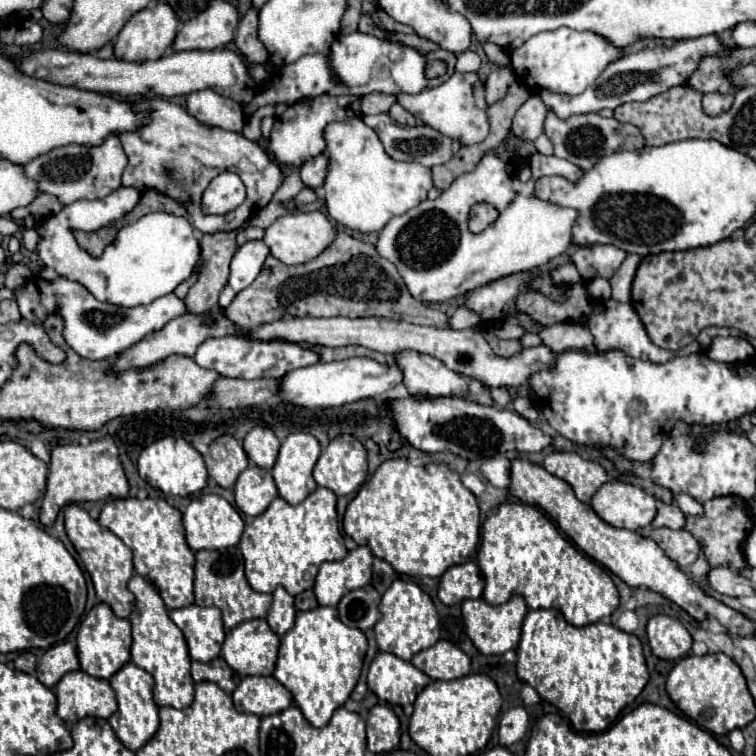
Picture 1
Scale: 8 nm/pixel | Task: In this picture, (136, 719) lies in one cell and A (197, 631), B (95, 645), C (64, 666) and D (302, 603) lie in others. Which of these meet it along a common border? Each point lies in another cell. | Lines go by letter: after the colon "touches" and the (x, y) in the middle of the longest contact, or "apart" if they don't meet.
A: apart
B: touches (119, 668)
C: apart
D: apart

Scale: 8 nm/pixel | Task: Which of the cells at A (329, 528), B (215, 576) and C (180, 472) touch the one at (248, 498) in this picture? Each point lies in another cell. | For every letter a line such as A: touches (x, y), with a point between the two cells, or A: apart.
A: touches (265, 508)
B: apart
C: apart

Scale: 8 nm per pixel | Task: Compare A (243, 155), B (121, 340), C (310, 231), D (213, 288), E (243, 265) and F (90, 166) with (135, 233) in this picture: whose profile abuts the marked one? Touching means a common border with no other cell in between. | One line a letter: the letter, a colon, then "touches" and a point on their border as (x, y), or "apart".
A: touches (192, 225)
B: touches (112, 303)
C: apart
D: touches (199, 253)
E: apart
F: touches (93, 199)

